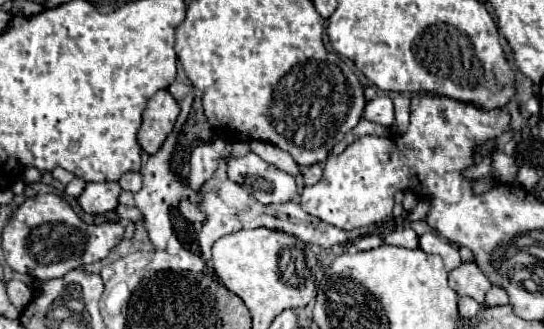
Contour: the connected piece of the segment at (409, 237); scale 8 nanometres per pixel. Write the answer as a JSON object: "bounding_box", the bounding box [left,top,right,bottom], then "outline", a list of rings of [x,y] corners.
{"bounding_box":[383,228,417,248],"outline":[[[399,228],[389,232],[387,236],[383,236],[385,244],[393,244],[393,246],[403,246],[403,248],[417,248],[417,234],[413,228]]]}

